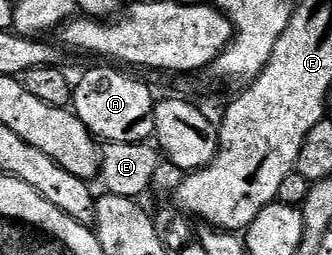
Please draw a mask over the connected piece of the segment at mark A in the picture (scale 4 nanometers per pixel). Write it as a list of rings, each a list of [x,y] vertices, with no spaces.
[[[107,64],[95,65],[99,66],[85,71],[83,79],[76,81],[73,86],[73,109],[81,124],[89,128],[95,139],[104,143],[146,143],[155,132],[156,95],[151,95],[150,88],[141,79],[131,75],[134,73]]]

